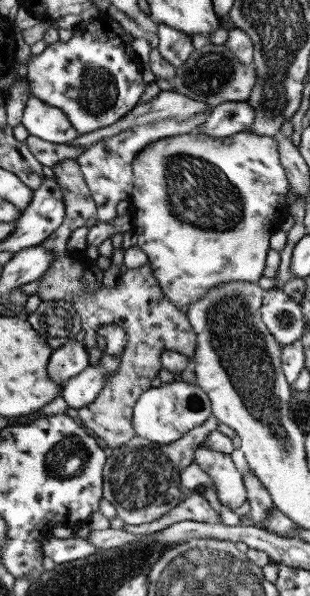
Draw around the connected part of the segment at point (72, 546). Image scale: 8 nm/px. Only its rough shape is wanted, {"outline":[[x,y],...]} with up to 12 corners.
{"outline":[[49,534],[42,542],[44,557],[57,564],[99,552],[87,538],[61,540]]}

